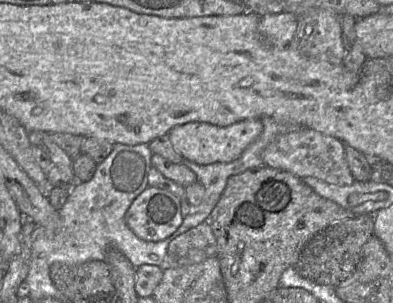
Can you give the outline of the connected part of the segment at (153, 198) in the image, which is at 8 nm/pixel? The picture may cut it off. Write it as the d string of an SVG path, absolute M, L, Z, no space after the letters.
M147 187L130 205L125 221L140 239L162 241L182 224L184 213L178 198L167 190Z

